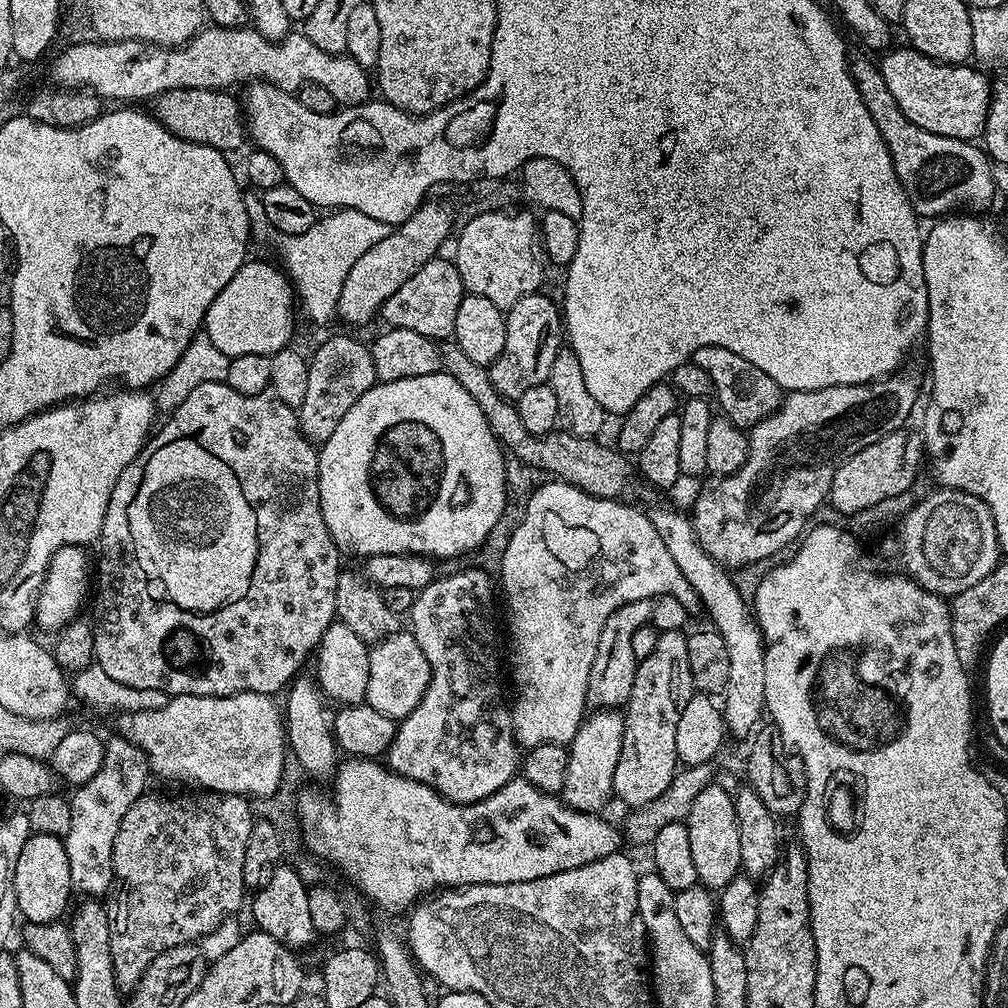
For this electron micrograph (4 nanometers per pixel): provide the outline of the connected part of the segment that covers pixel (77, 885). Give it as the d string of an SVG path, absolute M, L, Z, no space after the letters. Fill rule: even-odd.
M119 734L104 740L102 766L90 782L79 785L71 793L72 821L70 834L62 837L66 859L70 861L70 882L73 893L84 898L103 898L114 888L114 838L126 810L139 796L145 795L150 777L148 759L143 750Z

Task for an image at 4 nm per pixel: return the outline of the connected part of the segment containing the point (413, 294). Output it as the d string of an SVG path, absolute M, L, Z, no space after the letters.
M437 258L426 262L418 274L414 274L381 306L379 315L384 316L388 328L414 330L414 334L422 334L437 342L444 342L452 336L454 322L458 319L458 306L462 306L462 298L466 295L464 283L458 274L455 263L451 259Z

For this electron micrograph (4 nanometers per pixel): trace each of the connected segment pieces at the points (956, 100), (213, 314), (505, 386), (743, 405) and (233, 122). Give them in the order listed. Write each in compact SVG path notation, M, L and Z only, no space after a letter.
M903 46L904 48L889 47L883 53L884 56L878 60L878 67L882 74L886 86L890 89L890 94L894 102L922 130L930 130L930 134L942 134L946 138L958 138L959 140L975 141L983 137L986 118L988 117L988 107L992 101L993 85L988 84L988 80L976 68L968 68L967 63L950 65L938 62L926 54L922 54L916 48Z
M249 259L238 270L238 274L234 274L234 278L230 278L230 282L222 286L222 294L218 294L214 302L210 302L210 310L204 316L202 328L210 338L210 342L214 342L218 350L222 350L222 354L226 354L229 358L242 354L271 356L272 353L289 347L291 340L288 339L292 336L294 288L289 277L279 267L277 268L264 260Z
M532 292L526 298L518 298L518 302L514 302L512 308L507 309L504 321L506 322L506 346L502 346L502 354L498 354L498 358L490 365L488 368L488 373L490 374L490 382L494 382L494 390L498 390L500 395L515 401L519 396L526 390L530 390L530 386L538 386L539 384L546 384L550 378L550 370L554 367L554 358L558 358L558 354L562 351L562 312L556 304L551 300L550 297L544 296L540 292Z
M702 346L694 350L691 363L706 370L715 389L715 403L718 408L720 403L719 411L730 422L734 422L734 426L751 430L759 420L767 418L782 403L782 389L776 385L774 378L770 378L770 374L762 374L754 362L746 362L746 358L734 354L734 350L726 350L722 346Z
M215 88L166 90L166 94L155 97L150 112L163 128L170 130L178 138L232 154L235 148L243 146L244 140L246 144L246 117L241 101L237 97L235 100L232 94L231 91Z

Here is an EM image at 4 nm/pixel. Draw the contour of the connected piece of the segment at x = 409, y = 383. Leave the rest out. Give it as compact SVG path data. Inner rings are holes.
M443 370L425 376L402 378L394 382L378 382L373 388L366 390L366 394L362 394L362 398L358 398L358 402L354 402L354 406L346 410L346 415L342 417L342 422L338 422L334 434L330 434L330 438L326 438L326 442L319 445L318 455L322 518L326 518L326 526L334 538L336 547L345 553L357 552L360 558L378 554L414 554L440 561L448 560L451 556L464 556L467 552L475 553L490 534L490 530L494 530L494 522L498 522L506 502L508 487L504 473L505 449L490 430L478 402L474 402L474 398L470 398L470 394L462 390L460 383Z

